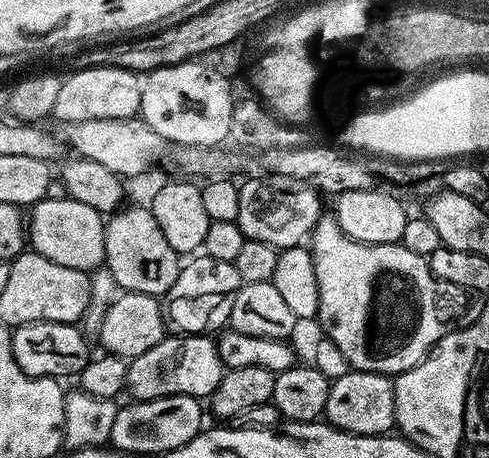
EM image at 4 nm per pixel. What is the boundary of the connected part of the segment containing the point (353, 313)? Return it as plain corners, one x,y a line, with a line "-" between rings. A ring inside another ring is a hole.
372,250
372,262
384,266
372,278
371,295
368,286
360,286
360,298
370,298
372,303
367,306
324,306
324,323
319,329
323,337
338,344
351,369
395,376
417,366
432,345
448,335
449,330
461,321
460,313
470,298
454,284
436,279
425,255
409,250

